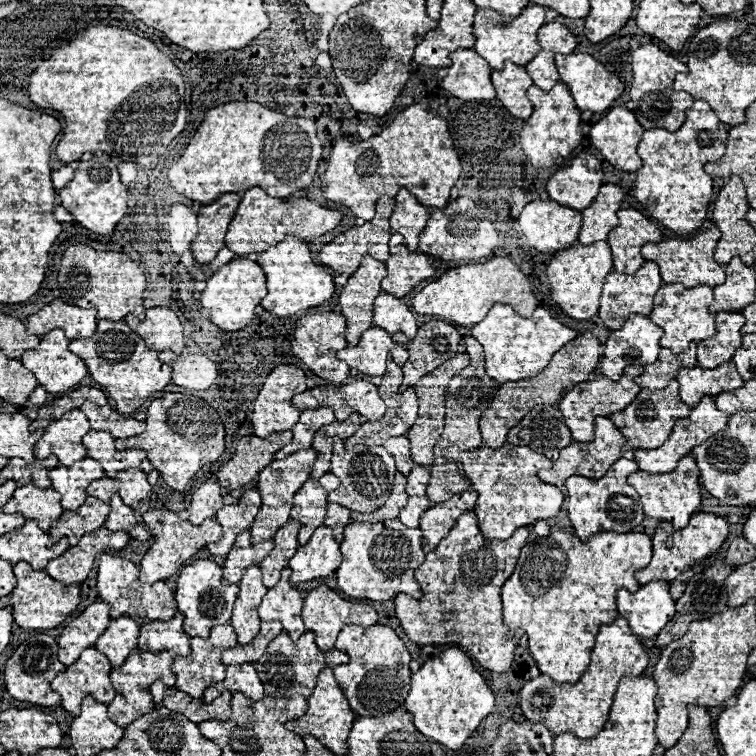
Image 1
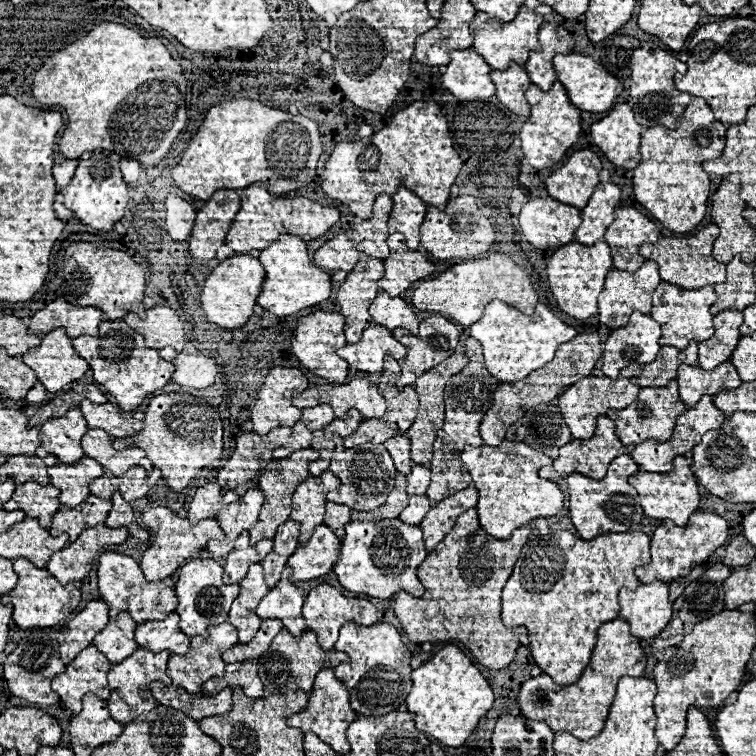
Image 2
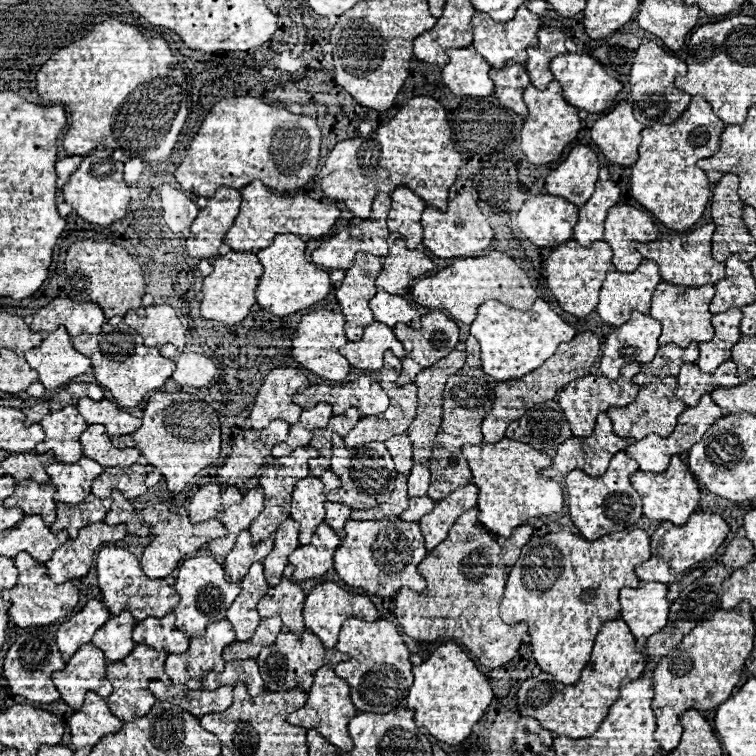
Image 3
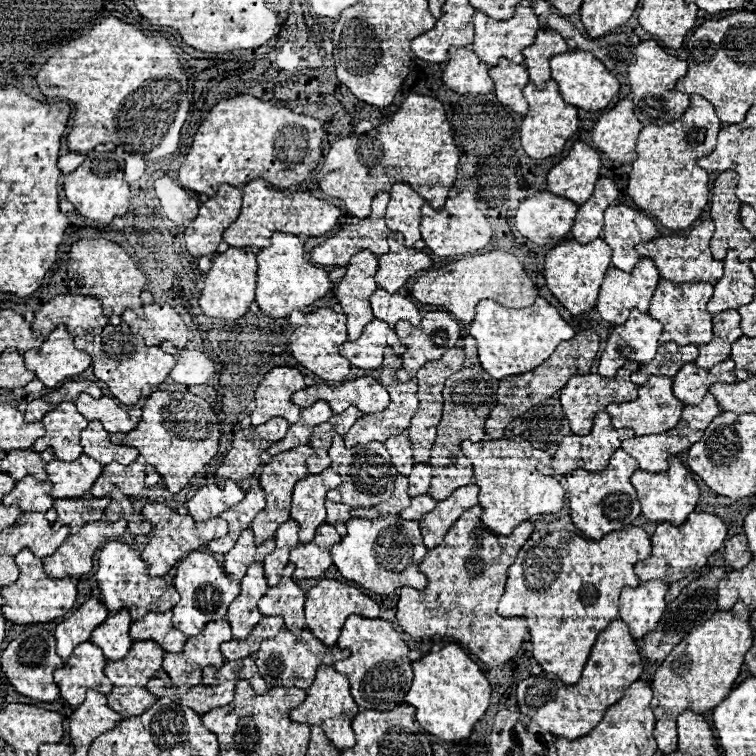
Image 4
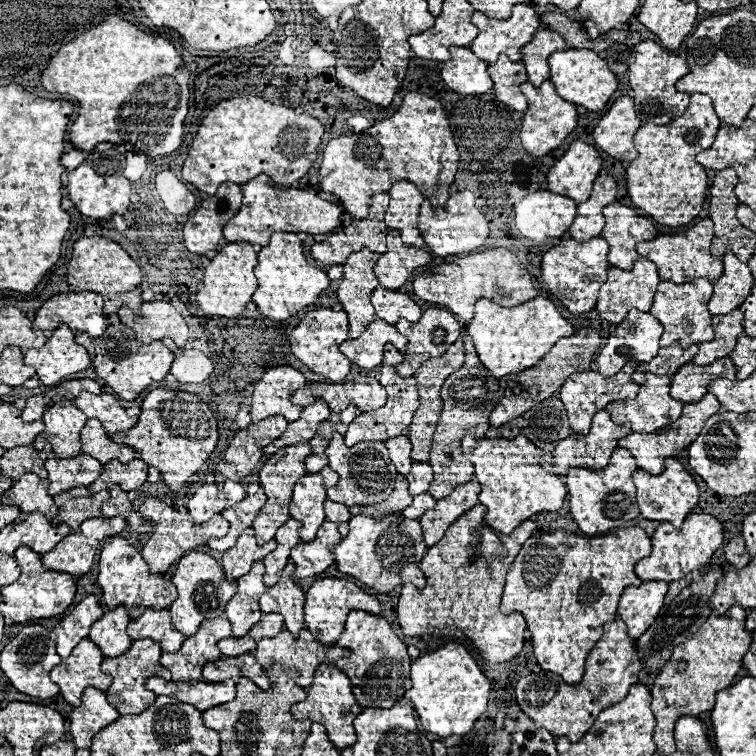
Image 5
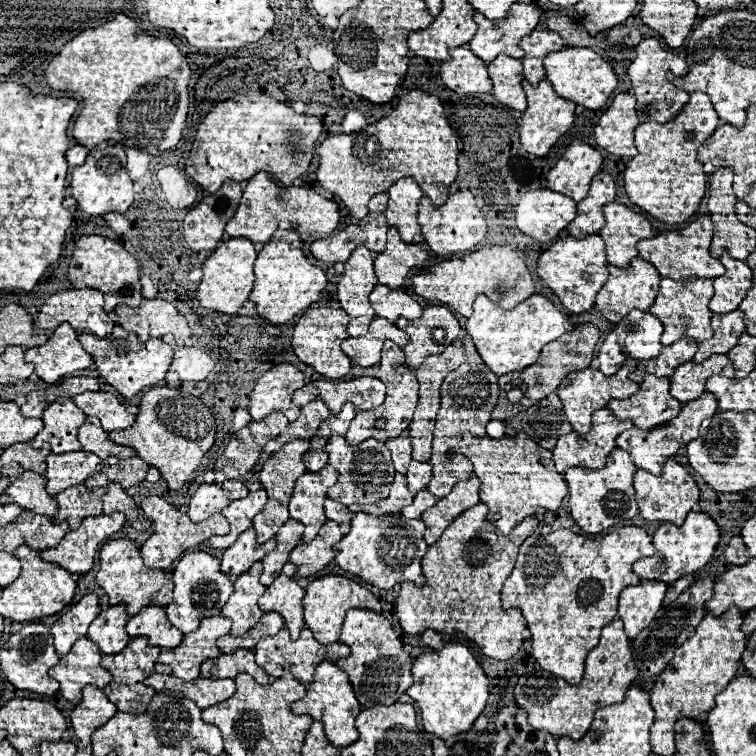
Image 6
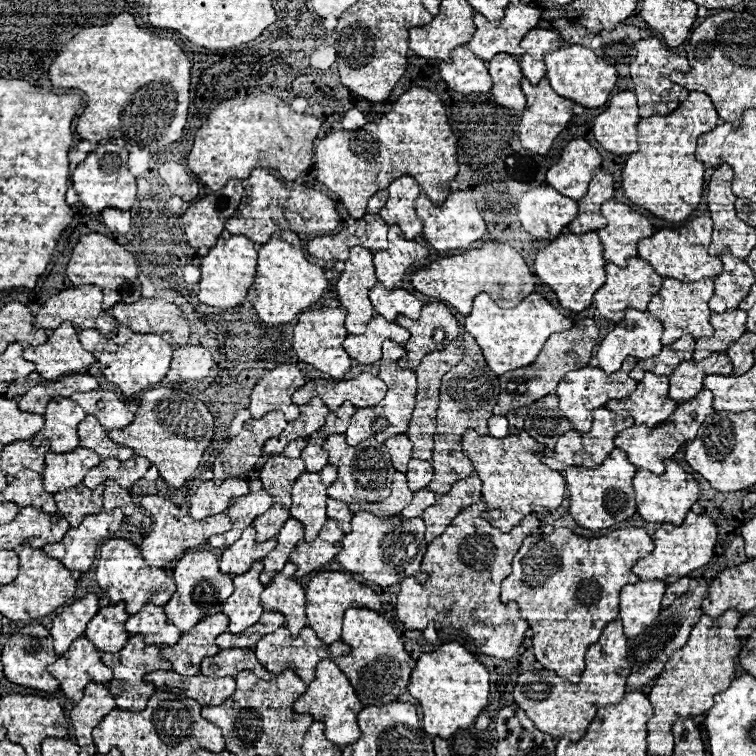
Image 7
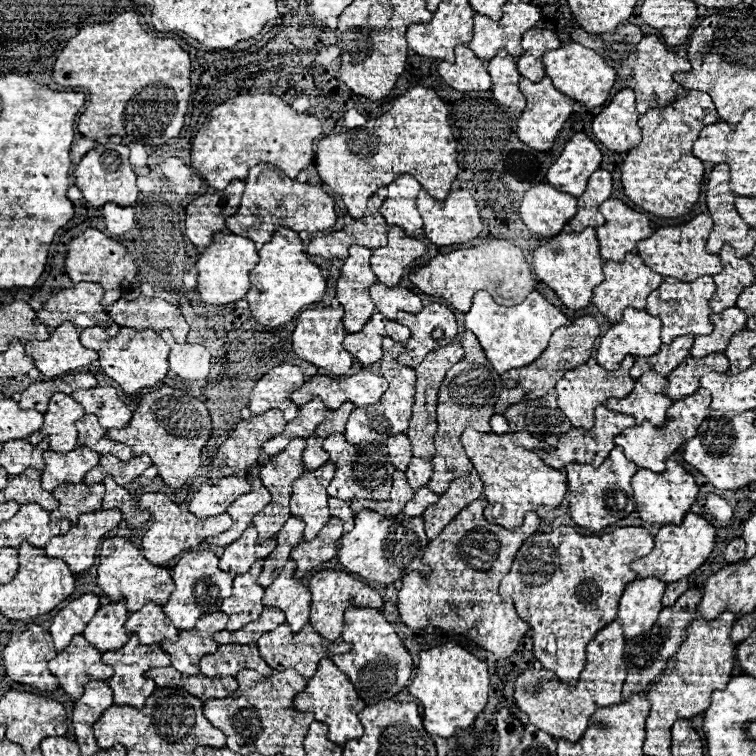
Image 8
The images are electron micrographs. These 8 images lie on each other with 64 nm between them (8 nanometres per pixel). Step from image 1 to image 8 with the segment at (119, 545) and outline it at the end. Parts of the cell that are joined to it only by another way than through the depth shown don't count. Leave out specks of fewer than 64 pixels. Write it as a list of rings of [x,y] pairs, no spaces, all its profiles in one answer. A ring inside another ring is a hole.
[[[98,510],[82,514],[68,534],[56,536],[44,546],[50,558],[62,558],[74,574],[86,572],[96,558],[104,534],[118,528],[122,520],[120,510]]]

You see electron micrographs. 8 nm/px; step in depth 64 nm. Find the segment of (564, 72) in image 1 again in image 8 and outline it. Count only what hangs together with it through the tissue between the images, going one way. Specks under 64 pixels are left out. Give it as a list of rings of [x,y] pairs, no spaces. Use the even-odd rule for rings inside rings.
[[[568,42],[556,50],[546,52],[542,56],[542,60],[546,66],[546,74],[550,76],[554,88],[558,92],[570,96],[572,100],[576,100],[588,108],[602,106],[608,100],[610,88],[614,86],[614,80],[616,80],[616,70],[612,66],[608,66],[594,50],[584,48],[582,44],[576,44],[576,42]]]

